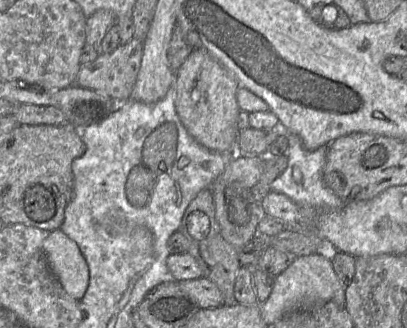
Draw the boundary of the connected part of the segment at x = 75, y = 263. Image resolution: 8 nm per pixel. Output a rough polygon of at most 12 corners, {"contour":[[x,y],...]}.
{"contour":[[62,230],[43,242],[49,268],[66,293],[80,301],[89,268]]}

